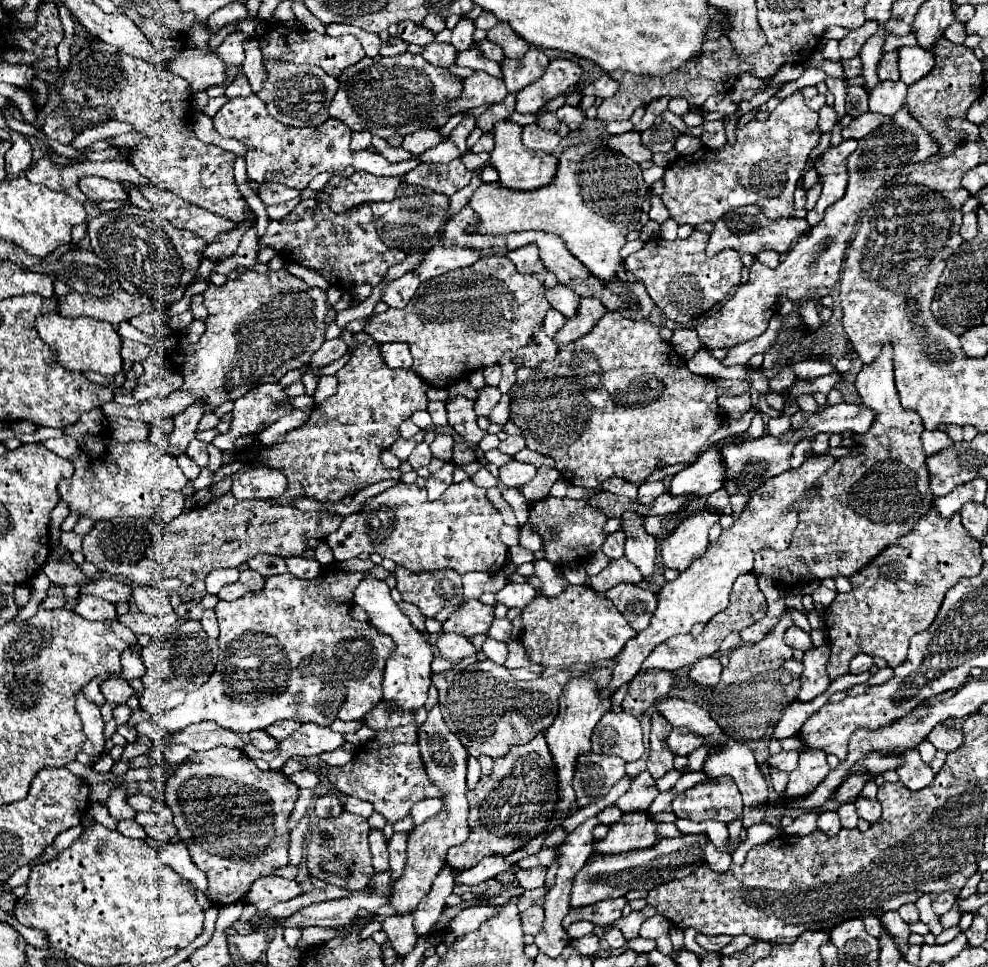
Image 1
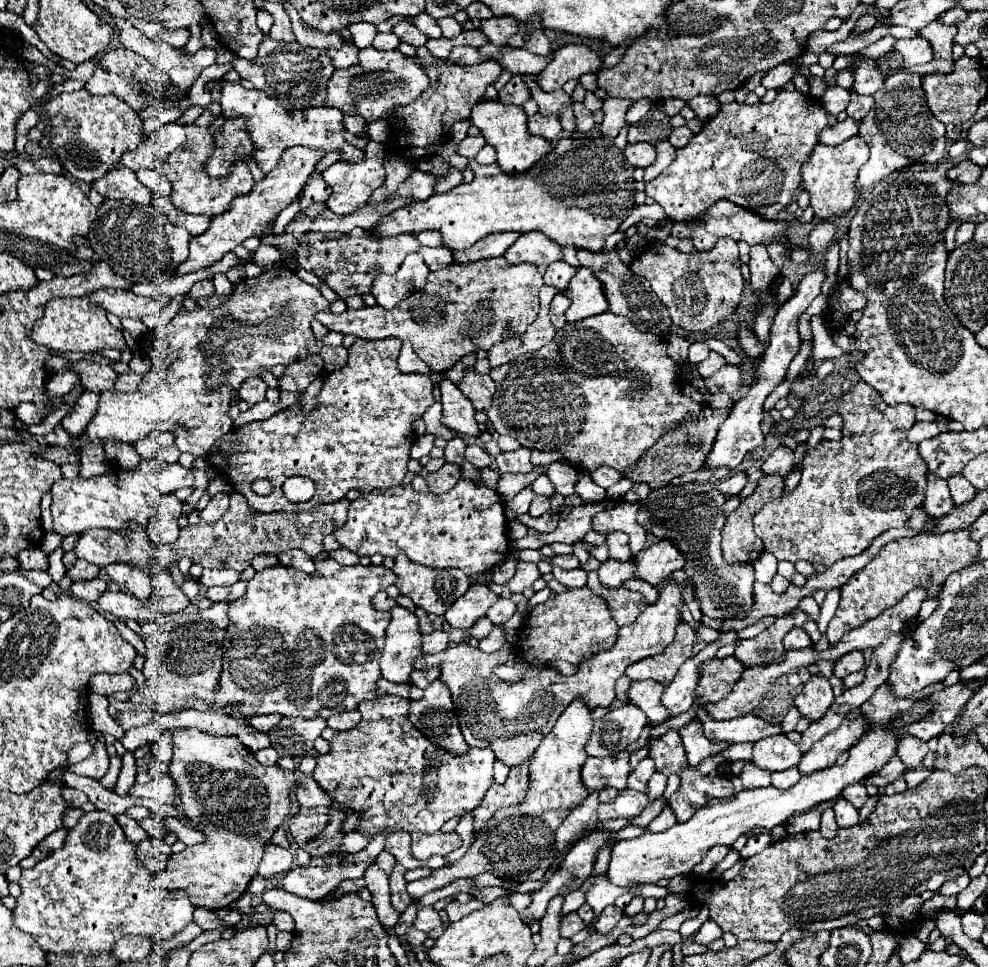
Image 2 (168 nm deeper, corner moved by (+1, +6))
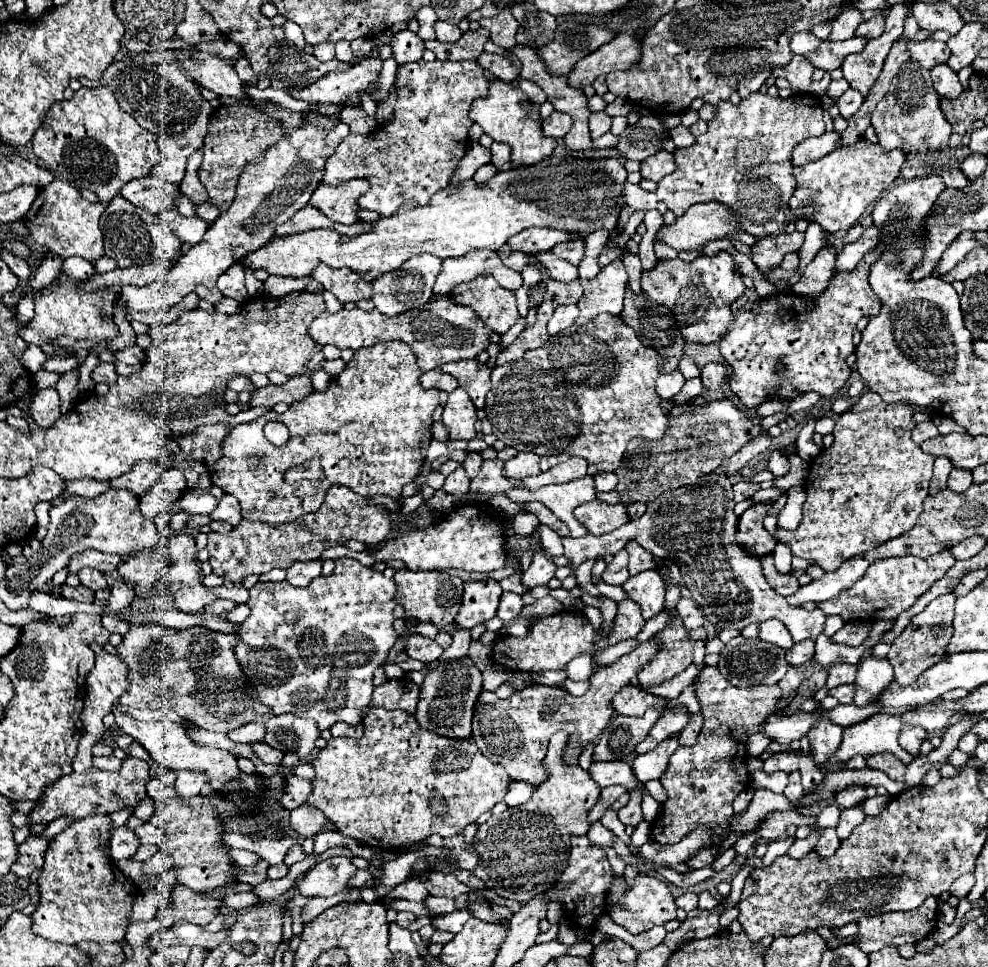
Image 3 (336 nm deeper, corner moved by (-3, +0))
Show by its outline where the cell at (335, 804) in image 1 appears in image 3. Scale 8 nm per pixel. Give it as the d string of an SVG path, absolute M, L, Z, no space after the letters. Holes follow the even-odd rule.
M290 775L288 785L286 785L286 793L282 795L282 805L286 809L296 809L308 801L310 793L312 793L312 781Z

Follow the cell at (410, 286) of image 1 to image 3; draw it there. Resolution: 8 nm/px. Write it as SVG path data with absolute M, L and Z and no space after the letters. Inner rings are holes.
M420 253L420 255L410 257L406 263L402 263L400 269L394 269L394 271L378 277L372 283L372 301L374 301L376 309L388 317L394 317L398 313L404 313L406 309L414 309L414 307L430 301L434 281L440 273L440 263L442 263L442 259L438 259L430 253Z

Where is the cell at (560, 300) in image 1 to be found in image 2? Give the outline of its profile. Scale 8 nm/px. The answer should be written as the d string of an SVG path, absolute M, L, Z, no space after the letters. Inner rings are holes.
M556 261L556 263L548 265L548 269L544 273L544 283L552 285L552 287L558 287L562 291L562 289L568 287L574 273L576 273L576 269L572 265L568 265L566 261Z

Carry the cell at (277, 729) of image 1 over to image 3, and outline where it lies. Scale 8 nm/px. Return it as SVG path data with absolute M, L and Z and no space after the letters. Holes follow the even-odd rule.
M248 723L240 729L234 729L228 733L228 737L236 743L254 743L254 741L264 741L266 727L264 723Z

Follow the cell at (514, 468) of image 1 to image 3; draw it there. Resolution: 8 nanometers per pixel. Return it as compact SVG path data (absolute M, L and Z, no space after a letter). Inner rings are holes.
M518 453L514 459L510 459L510 461L504 463L506 477L512 477L512 479L520 481L524 477L538 475L540 473L538 461L540 461L540 457L536 453Z

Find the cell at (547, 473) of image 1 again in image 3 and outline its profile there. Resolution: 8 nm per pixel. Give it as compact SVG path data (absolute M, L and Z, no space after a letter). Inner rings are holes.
M528 511L512 515L508 521L510 521L514 533L518 533L518 535L532 535L532 531L534 531L534 529L538 527L538 523L540 523L540 521L536 519L536 515L534 515L534 513L528 513Z

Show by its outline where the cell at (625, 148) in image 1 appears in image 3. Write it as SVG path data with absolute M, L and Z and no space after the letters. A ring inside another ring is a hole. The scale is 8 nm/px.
M664 149L658 155L652 155L646 161L642 161L642 167L640 167L640 175L652 181L660 181L672 171L674 171L674 155Z

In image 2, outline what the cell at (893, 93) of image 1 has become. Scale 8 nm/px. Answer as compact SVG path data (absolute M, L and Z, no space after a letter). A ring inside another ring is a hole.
M874 59L854 61L850 65L850 69L854 71L852 91L856 91L860 95L874 95L876 91L880 91L884 87L884 77L878 73Z

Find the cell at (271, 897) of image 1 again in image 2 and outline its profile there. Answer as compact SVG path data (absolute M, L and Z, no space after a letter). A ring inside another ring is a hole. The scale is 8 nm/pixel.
M378 833L376 837L372 837L372 841L368 843L366 849L358 851L356 855L346 855L346 857L338 857L338 855L324 855L324 857L312 857L308 865L302 867L294 867L286 873L286 877L282 879L282 889L286 889L288 893L306 897L310 901L322 899L328 893L332 893L342 881L346 879L360 879L364 877L366 867L370 867L370 863L376 863L376 857L384 851L384 841L386 841L388 833Z

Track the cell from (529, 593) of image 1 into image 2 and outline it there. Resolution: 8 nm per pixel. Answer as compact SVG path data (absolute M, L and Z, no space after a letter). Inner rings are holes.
M520 561L516 575L508 581L508 587L510 587L512 593L522 593L526 587L532 587L532 583L534 583L536 579L540 579L538 565L536 565L536 563Z

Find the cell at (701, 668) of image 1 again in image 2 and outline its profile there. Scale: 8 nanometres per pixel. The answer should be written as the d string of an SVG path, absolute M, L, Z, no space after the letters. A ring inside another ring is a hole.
M706 649L700 651L698 655L694 655L692 659L688 659L680 667L680 671L676 673L674 681L664 689L662 705L668 709L670 717L686 713L692 707L692 703L694 703L694 689L696 689L696 683L700 679L698 663L704 659L704 655L706 655Z

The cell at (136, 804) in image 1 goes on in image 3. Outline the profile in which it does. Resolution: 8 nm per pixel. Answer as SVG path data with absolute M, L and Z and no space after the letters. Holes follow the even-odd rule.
M182 771L182 773L178 773L178 777L176 777L174 789L176 789L176 793L178 793L180 799L190 799L190 797L198 795L204 785L206 785L206 775Z

